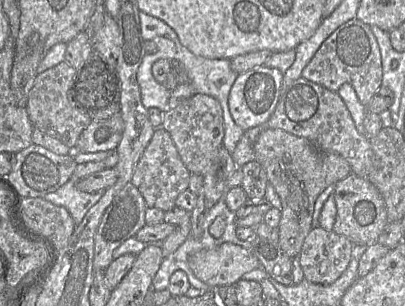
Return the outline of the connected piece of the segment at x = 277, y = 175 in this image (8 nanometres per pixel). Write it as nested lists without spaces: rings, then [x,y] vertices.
[[[269,127],[256,139],[254,153],[255,160],[264,167],[268,182],[281,200],[278,244],[293,259],[300,254],[305,238],[312,229],[313,211],[319,194],[350,175],[351,167],[345,158],[336,153],[322,152],[303,137]]]

